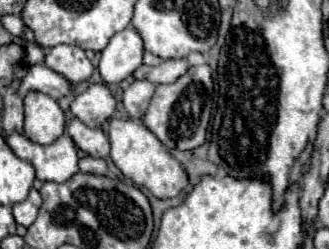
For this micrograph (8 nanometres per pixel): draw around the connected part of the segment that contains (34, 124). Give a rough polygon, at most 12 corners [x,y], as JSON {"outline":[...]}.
{"outline":[[24,96],[24,136],[50,144],[64,132],[58,102]]}

